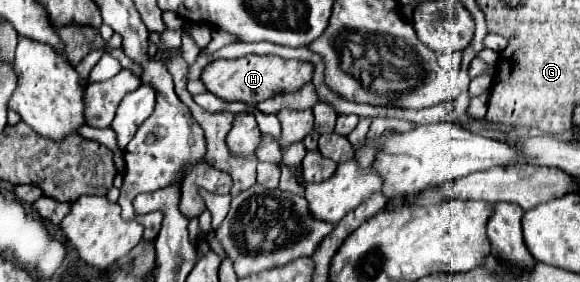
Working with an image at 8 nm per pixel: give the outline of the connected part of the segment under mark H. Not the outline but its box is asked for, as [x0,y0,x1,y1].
[201,56,313,106]

